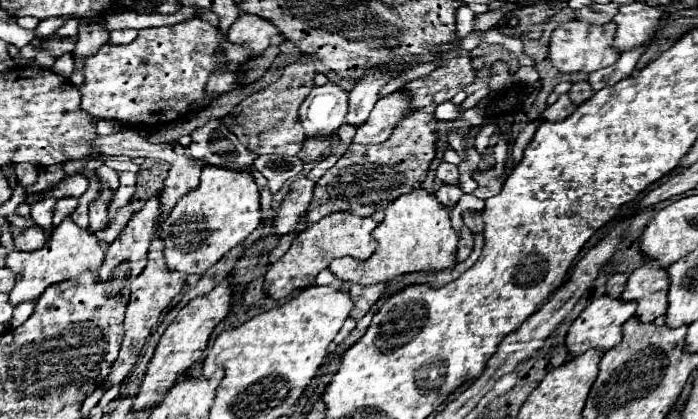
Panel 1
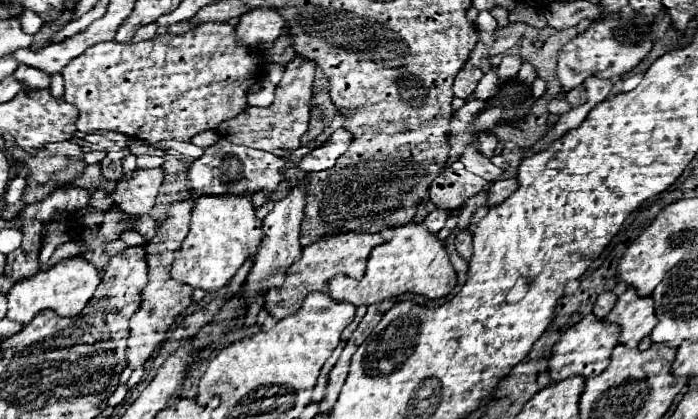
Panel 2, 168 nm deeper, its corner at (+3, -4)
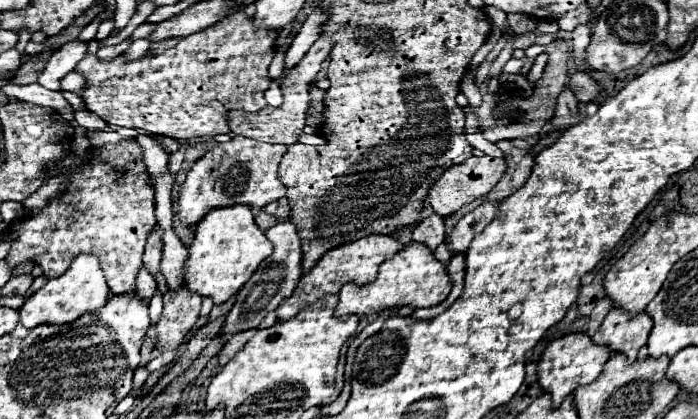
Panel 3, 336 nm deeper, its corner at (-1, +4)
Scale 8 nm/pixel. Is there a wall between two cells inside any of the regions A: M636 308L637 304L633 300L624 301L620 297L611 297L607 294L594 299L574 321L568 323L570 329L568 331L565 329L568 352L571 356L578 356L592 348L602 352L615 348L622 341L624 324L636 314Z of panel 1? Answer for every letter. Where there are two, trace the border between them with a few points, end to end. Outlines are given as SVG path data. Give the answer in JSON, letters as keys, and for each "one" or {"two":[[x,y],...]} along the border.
{"A":"one"}

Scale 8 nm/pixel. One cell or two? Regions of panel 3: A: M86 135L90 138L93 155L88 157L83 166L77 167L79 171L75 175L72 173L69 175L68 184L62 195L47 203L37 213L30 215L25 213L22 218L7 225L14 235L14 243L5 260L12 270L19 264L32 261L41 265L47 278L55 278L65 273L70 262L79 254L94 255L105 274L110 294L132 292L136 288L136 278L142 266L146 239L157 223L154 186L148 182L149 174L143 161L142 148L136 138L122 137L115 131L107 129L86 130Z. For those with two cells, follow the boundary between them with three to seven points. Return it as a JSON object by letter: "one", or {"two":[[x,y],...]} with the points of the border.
{"A":"one"}

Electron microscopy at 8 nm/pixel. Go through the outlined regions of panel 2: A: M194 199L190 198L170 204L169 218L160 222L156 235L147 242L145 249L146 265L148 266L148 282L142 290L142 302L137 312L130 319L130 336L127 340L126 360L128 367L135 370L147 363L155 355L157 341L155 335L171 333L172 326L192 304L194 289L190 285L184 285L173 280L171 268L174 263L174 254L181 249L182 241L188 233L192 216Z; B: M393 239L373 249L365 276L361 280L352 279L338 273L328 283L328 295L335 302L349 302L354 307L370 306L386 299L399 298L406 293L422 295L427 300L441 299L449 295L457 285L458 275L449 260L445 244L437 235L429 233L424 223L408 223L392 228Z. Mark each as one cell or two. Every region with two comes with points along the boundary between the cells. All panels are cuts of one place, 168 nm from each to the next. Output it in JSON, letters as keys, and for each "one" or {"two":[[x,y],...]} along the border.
{"A":"one","B":"one"}

